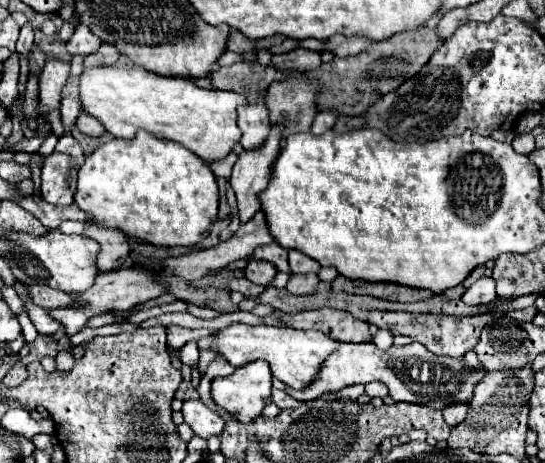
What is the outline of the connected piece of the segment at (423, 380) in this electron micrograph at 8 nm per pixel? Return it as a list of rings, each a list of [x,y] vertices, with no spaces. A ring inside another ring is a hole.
[[[343,342],[339,346],[339,350],[333,352],[325,360],[317,380],[311,386],[307,386],[307,390],[297,392],[291,387],[286,387],[285,391],[291,397],[297,398],[297,400],[315,400],[315,398],[319,398],[319,394],[325,394],[325,392],[331,392],[331,390],[341,390],[341,388],[345,388],[349,384],[369,384],[373,380],[383,382],[389,388],[389,396],[395,402],[413,402],[413,404],[429,406],[431,410],[443,410],[445,406],[451,406],[451,404],[469,404],[471,398],[473,398],[475,384],[479,384],[483,380],[483,370],[467,368],[463,358],[435,356],[419,342],[411,342],[411,344],[405,344],[405,346],[391,346],[389,350],[379,350],[373,342],[367,342],[367,344],[347,344],[347,342]]]

